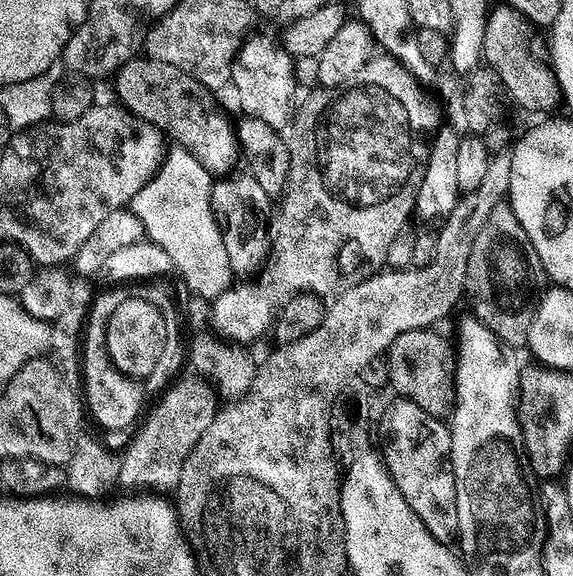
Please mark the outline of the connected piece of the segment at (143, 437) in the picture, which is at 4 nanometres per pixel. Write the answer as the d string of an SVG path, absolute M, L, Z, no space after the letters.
M199 378L182 379L177 379L159 397L161 400L153 406L152 413L150 408L143 417L142 423L123 449L119 487L168 494L175 489L178 478L182 478L182 466L190 450L194 450L198 438L206 434L206 426L210 426L218 411L218 398L212 384Z

